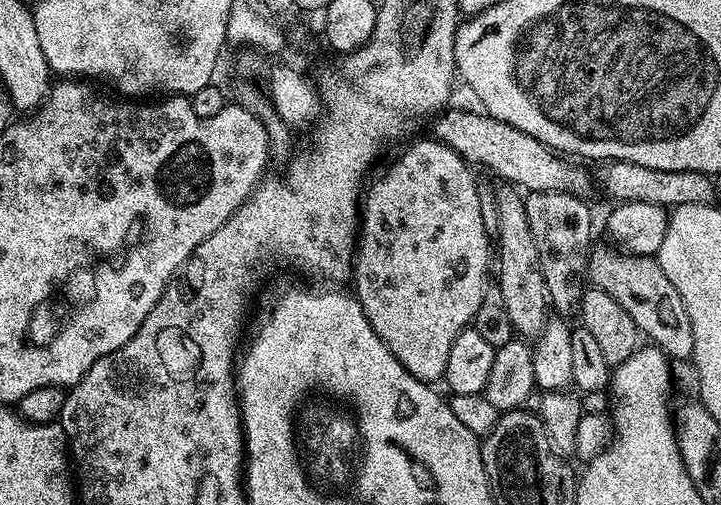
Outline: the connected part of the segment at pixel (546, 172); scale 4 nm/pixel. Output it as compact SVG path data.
M456 108L453 112L442 113L436 120L434 136L447 148L457 152L469 165L485 164L494 175L504 179L501 181L519 186L528 192L580 194L588 184L587 178L572 165L575 163L571 159L557 154L541 140L535 140L522 130L496 120L480 110L463 112L462 109Z

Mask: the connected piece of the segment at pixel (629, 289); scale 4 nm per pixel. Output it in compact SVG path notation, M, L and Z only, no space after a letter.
M593 247L587 253L587 279L595 287L606 290L610 298L617 300L622 310L626 310L626 314L634 318L636 328L647 339L649 337L649 341L669 359L689 361L693 352L693 331L690 330L689 315L682 306L681 296L661 270L659 261L655 257L633 256L609 247Z

